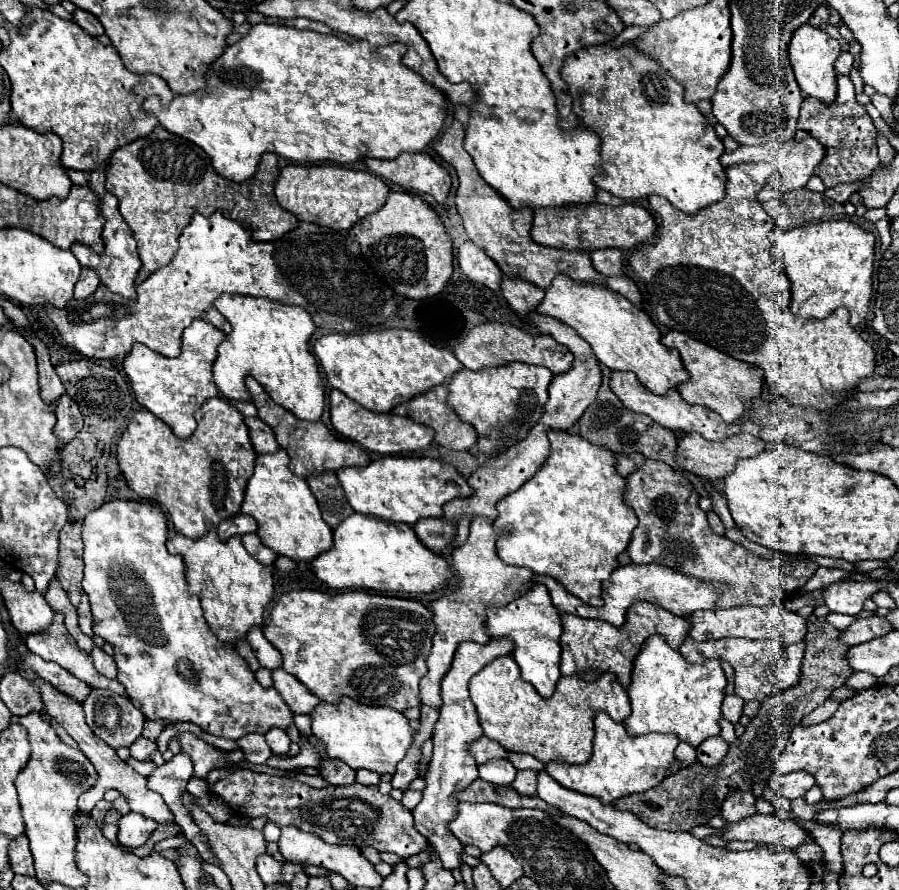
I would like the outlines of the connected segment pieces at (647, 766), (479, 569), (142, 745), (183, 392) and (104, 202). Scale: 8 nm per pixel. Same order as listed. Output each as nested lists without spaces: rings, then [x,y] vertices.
[[[597,713],[595,717],[595,737],[593,737],[593,755],[585,765],[565,765],[549,763],[545,771],[563,787],[579,791],[583,795],[597,797],[603,805],[613,801],[643,793],[663,781],[669,765],[673,763],[673,751],[679,745],[675,735],[649,733],[641,737],[629,737],[621,723],[615,723],[607,713]]]
[[[473,519],[469,539],[461,547],[453,549],[453,567],[455,571],[459,571],[459,583],[455,589],[445,591],[431,603],[437,633],[427,657],[429,673],[421,679],[421,703],[427,703],[429,707],[441,707],[441,681],[451,667],[457,645],[461,641],[487,643],[491,639],[485,631],[485,609],[493,606],[493,603],[495,607],[499,607],[521,597],[521,585],[529,583],[533,577],[533,571],[524,567],[511,567],[499,559],[495,547],[499,537],[501,533],[495,531],[491,519]]]
[[[139,737],[131,747],[129,747],[129,755],[133,759],[139,759],[139,761],[145,761],[149,759],[149,755],[157,749],[157,743],[155,741],[149,741],[149,739],[143,739]]]
[[[195,319],[185,331],[183,331],[183,345],[181,355],[175,359],[167,359],[163,355],[153,353],[149,347],[135,343],[131,353],[123,361],[123,369],[131,381],[133,393],[141,407],[157,415],[161,421],[165,421],[177,437],[189,437],[193,435],[197,423],[195,423],[195,411],[211,397],[217,397],[217,385],[213,381],[213,361],[217,357],[217,347],[225,339],[223,331],[213,327],[211,323],[203,319]]]
[[[101,167],[97,173],[85,173],[85,171],[67,171],[69,179],[75,183],[75,185],[87,185],[89,189],[93,189],[99,197],[101,197],[101,215],[105,217],[105,227],[103,227],[103,243],[105,243],[105,251],[101,255],[93,253],[93,249],[85,247],[85,245],[73,245],[71,247],[71,253],[77,257],[77,261],[81,263],[81,267],[87,267],[87,269],[93,269],[99,279],[101,279],[101,285],[105,285],[109,291],[117,293],[117,295],[123,295],[125,299],[135,299],[137,293],[135,293],[135,275],[141,267],[141,261],[139,261],[139,255],[137,255],[137,243],[133,239],[133,233],[129,229],[129,225],[123,221],[121,213],[119,213],[119,207],[117,207],[117,197],[107,193],[105,191],[105,181],[89,181],[91,177],[101,177],[105,173],[105,167]]]

